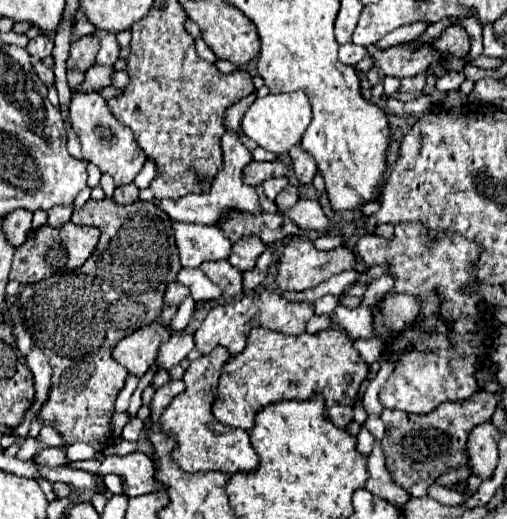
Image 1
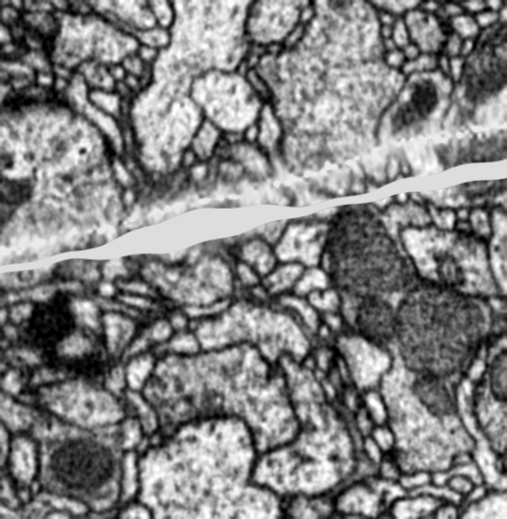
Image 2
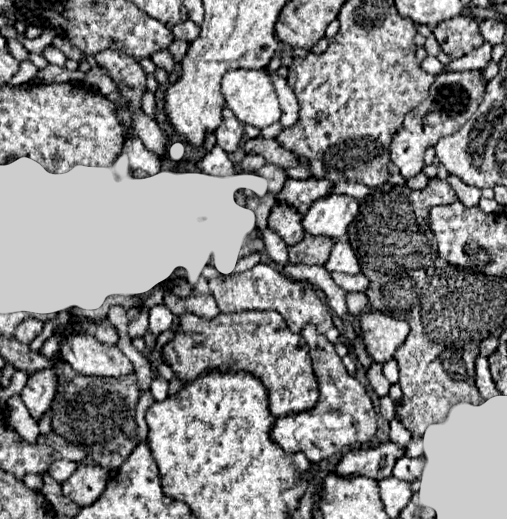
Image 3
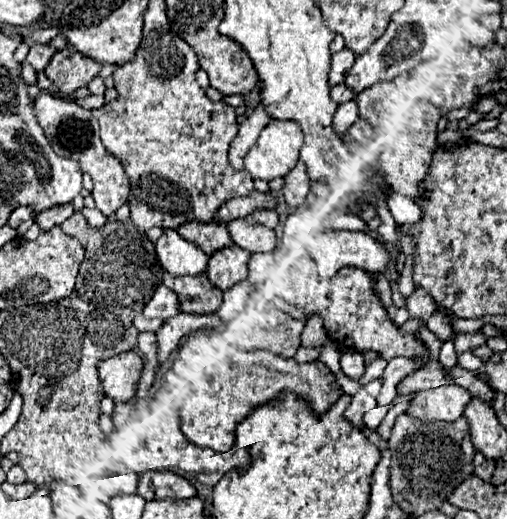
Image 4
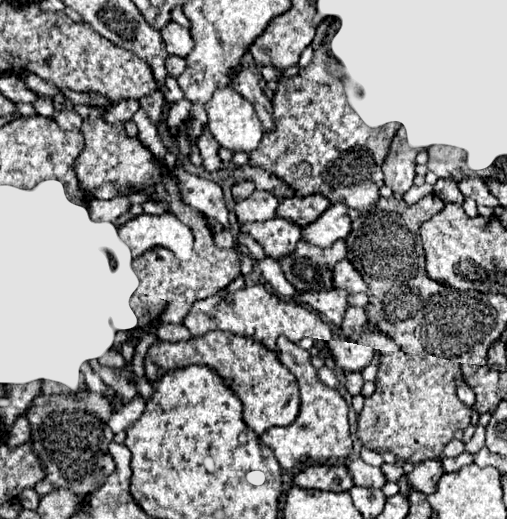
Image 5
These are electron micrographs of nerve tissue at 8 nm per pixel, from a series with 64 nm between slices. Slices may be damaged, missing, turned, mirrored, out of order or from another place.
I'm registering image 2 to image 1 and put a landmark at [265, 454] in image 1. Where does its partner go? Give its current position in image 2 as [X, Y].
[240, 474]

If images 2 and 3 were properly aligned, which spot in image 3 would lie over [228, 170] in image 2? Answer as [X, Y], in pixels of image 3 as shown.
[251, 163]

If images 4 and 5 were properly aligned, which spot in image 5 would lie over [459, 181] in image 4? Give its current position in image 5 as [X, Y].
[57, 158]

